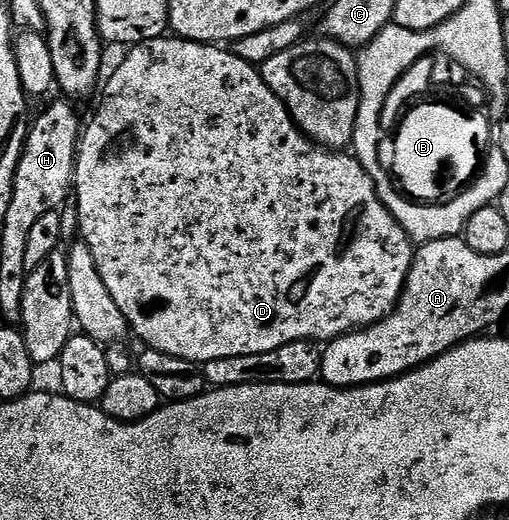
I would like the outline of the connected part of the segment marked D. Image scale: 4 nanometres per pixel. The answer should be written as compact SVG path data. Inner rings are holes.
M163 36L147 42L140 42L127 54L130 55L115 68L114 75L106 82L107 98L99 104L94 119L87 126L85 123L84 129L81 131L78 143L78 161L74 163L72 194L75 199L78 197L78 230L82 233L79 234L81 241L86 242L88 248L92 248L92 257L96 259L96 268L100 268L100 276L104 279L104 285L107 286L108 292L112 292L112 300L116 300L120 312L124 312L135 339L138 337L140 341L146 342L142 344L151 350L159 350L168 356L205 364L212 360L220 360L224 356L252 356L253 354L272 352L284 344L292 344L293 342L329 344L340 335L348 334L352 330L361 330L363 326L370 326L386 317L387 314L391 314L393 310L398 309L398 301L402 290L406 287L406 277L414 263L416 246L408 236L408 232L404 232L402 225L394 219L392 212L388 212L386 205L378 199L378 189L372 176L368 176L368 172L360 165L353 153L328 150L325 146L318 146L307 138L292 120L285 104L274 95L272 88L268 88L268 84L264 84L261 69L253 66L248 60L240 60L240 56L236 56L233 49L223 48L218 44L188 42L185 38L177 36Z

